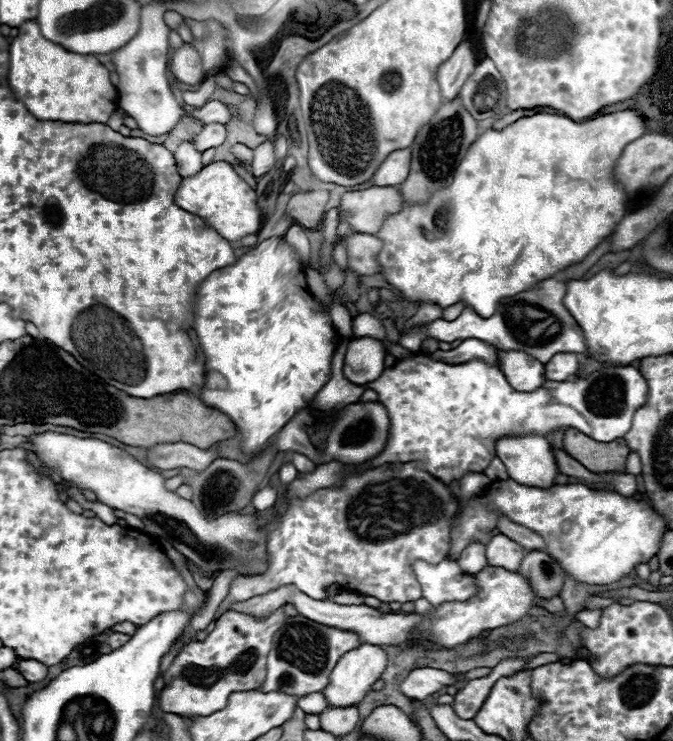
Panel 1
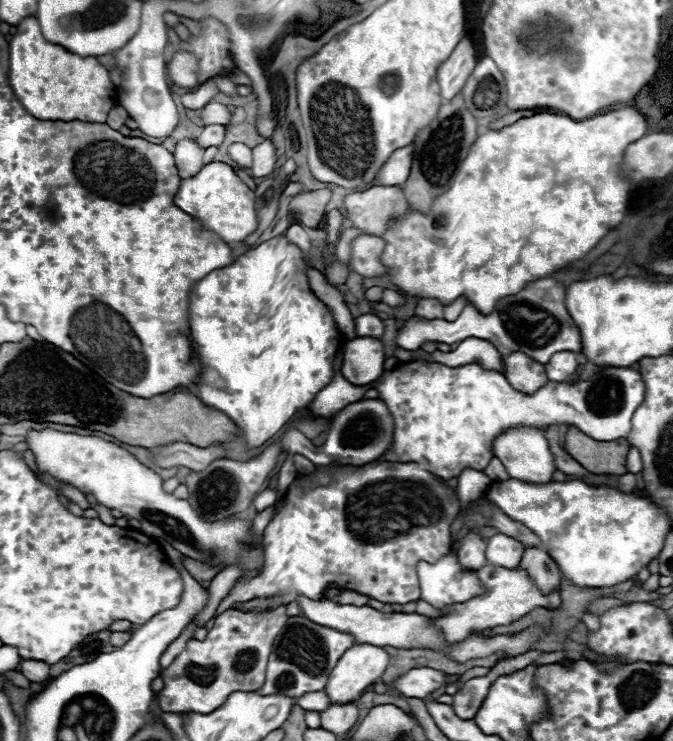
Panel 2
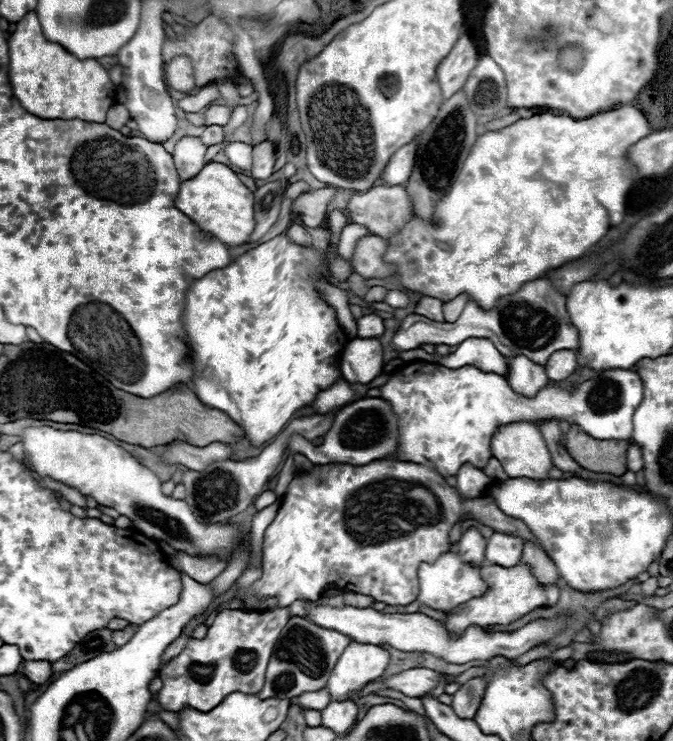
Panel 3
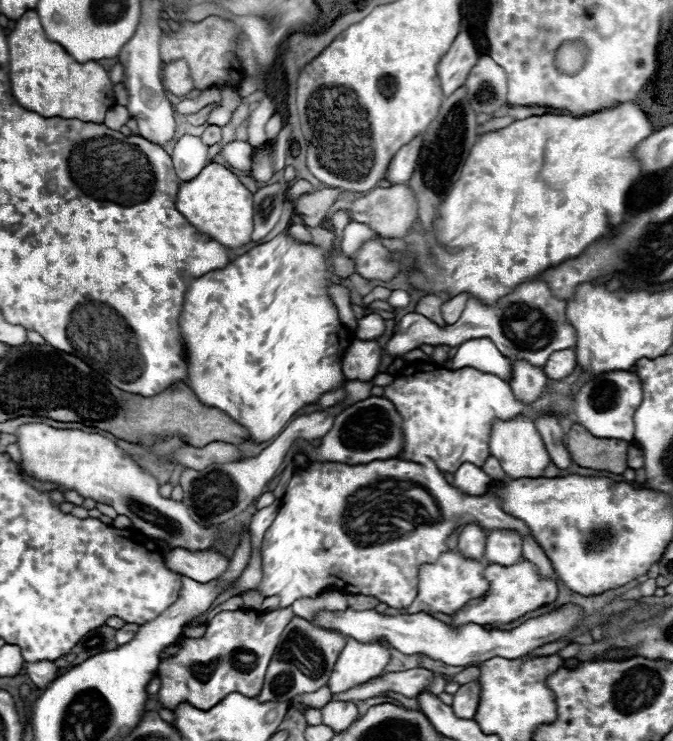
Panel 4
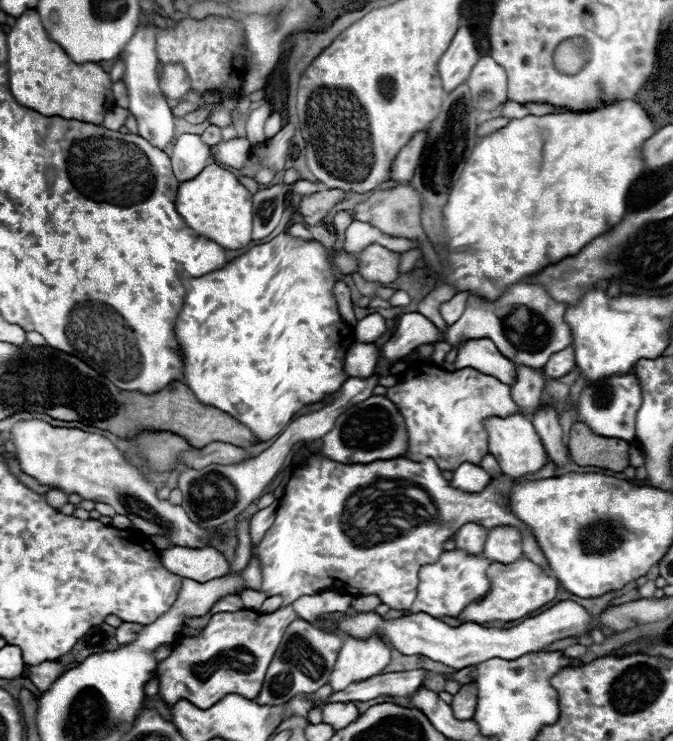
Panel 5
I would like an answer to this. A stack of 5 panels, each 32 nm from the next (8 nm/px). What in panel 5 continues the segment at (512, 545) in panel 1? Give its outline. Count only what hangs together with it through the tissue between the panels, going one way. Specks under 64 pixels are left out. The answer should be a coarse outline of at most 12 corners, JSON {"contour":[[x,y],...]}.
{"contour":[[514,526],[488,530],[484,556],[510,564],[522,556],[522,536]]}

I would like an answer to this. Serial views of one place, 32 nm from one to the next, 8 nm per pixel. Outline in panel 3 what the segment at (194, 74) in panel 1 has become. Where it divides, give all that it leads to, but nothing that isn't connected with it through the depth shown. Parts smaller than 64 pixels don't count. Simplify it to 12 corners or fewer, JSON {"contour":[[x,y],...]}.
{"contour":[[178,56],[164,66],[166,86],[182,94],[194,90],[192,64]]}

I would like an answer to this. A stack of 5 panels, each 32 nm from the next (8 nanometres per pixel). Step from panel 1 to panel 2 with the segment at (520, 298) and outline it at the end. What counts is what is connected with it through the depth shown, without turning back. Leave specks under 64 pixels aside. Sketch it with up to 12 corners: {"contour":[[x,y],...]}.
{"contour":[[528,284],[482,314],[474,304],[454,322],[412,316],[396,346],[492,342],[546,364],[582,350],[564,288]]}

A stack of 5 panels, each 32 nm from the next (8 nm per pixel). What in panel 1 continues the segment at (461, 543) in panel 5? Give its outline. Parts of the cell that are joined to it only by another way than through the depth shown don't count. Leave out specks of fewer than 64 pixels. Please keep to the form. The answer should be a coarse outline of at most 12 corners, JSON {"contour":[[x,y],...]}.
{"contour":[[470,542],[458,558],[464,572],[478,574],[486,562],[486,544]]}

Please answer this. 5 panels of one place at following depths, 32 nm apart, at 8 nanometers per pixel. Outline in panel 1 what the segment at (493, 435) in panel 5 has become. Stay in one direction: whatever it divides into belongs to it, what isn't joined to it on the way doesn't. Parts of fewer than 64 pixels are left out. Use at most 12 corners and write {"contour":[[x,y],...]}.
{"contour":[[502,436],[496,456],[520,484],[548,488],[556,458],[544,436]]}

